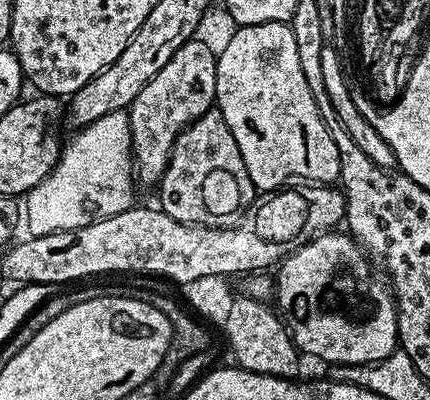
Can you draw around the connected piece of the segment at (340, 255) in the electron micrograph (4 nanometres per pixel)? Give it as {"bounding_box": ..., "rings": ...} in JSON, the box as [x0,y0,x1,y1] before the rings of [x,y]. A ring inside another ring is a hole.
{"bounding_box":[275,233,399,367],"rings":[[[341,233],[312,239],[281,260],[275,274],[275,307],[302,356],[318,355],[328,365],[343,367],[378,363],[399,347],[397,301],[386,280],[377,279],[378,272],[361,244],[348,233],[337,234]]]}

